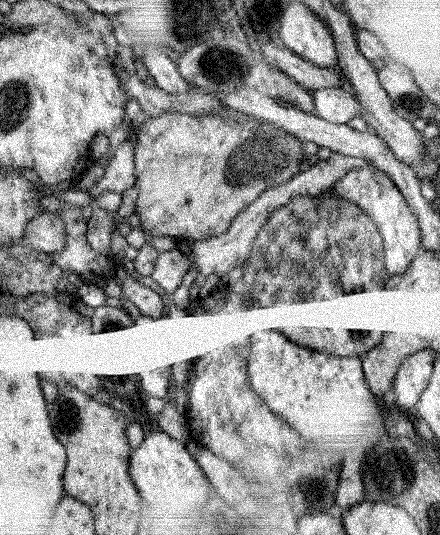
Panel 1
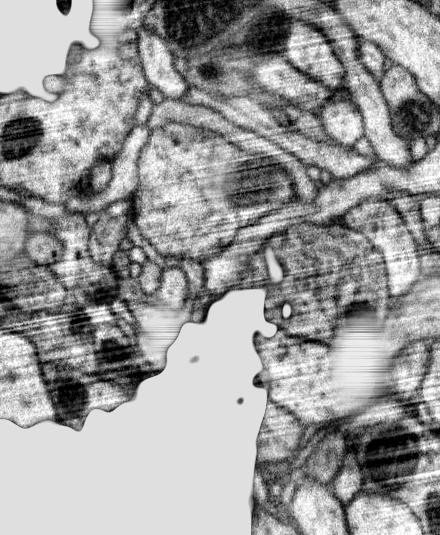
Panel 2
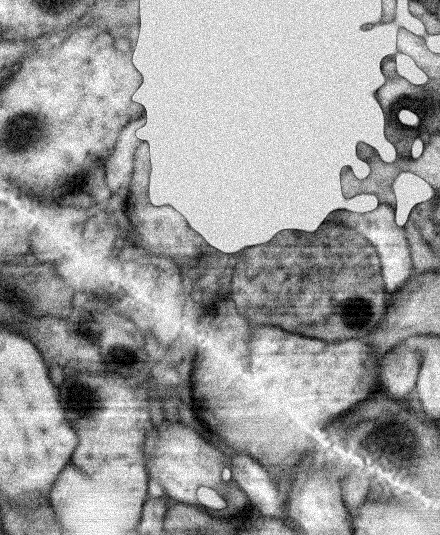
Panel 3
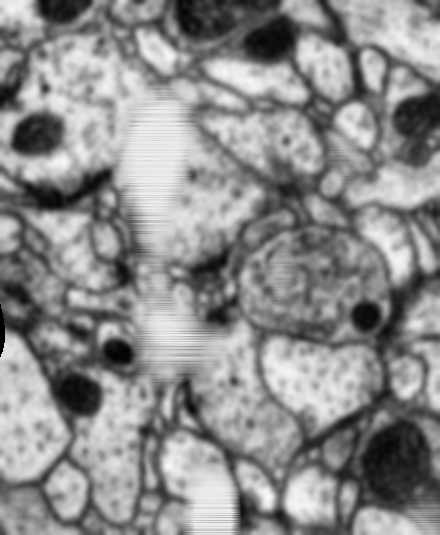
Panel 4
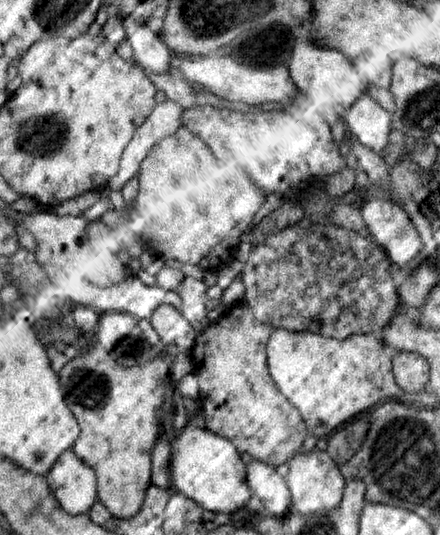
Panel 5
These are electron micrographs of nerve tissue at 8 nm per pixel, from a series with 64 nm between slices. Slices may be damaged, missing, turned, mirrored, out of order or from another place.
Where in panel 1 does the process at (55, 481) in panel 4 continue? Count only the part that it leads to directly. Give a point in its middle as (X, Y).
(72, 530)

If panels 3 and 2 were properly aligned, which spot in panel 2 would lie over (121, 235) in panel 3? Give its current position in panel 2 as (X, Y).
(127, 239)

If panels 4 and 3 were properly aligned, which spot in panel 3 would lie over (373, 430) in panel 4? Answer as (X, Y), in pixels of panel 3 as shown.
(366, 427)

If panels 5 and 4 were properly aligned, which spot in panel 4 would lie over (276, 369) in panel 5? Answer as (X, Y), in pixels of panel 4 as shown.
(271, 374)

